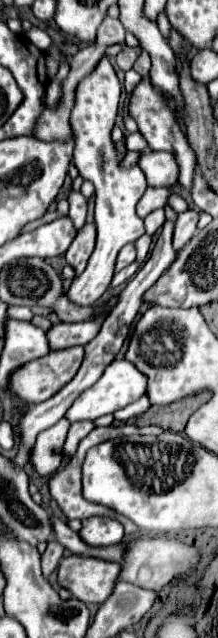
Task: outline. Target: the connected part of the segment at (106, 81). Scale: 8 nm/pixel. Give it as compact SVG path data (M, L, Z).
M104 56L98 66L80 82L76 90L76 106L72 108L72 130L76 136L74 148L74 166L84 180L90 180L96 188L96 206L94 206L94 222L96 222L96 248L88 260L86 270L74 278L68 298L78 306L92 306L104 290L110 286L114 274L114 262L120 248L128 242L138 240L144 234L144 222L136 216L136 204L144 194L146 178L138 166L122 166L118 160L114 142L110 132L114 128L116 112L120 100L120 82L110 60Z

